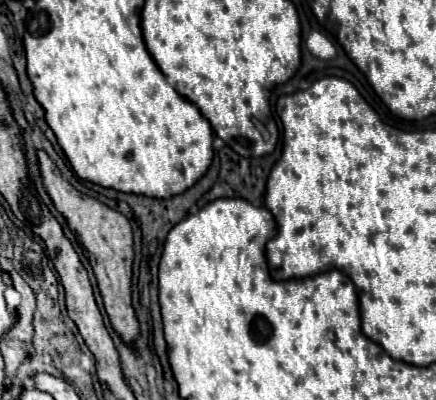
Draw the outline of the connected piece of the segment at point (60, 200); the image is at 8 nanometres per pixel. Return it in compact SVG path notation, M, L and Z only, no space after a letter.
M36 150L40 176L44 190L52 198L56 210L66 218L70 230L78 236L78 242L86 250L86 256L90 260L90 266L94 270L106 314L112 322L112 328L122 336L126 344L130 344L138 336L138 320L132 310L132 260L134 260L134 248L132 248L132 228L130 222L116 210L108 208L106 204L78 192L72 184L68 184L62 174L58 172L56 164L46 156L44 150Z

